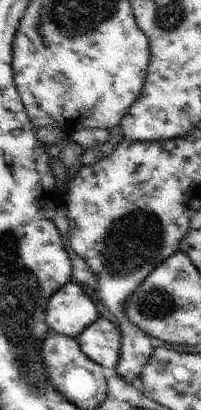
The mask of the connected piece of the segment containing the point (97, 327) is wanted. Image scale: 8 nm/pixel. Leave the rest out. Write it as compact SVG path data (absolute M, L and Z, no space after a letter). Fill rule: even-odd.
M99 317L77 339L86 357L102 367L116 367L122 347L122 331L117 324Z

